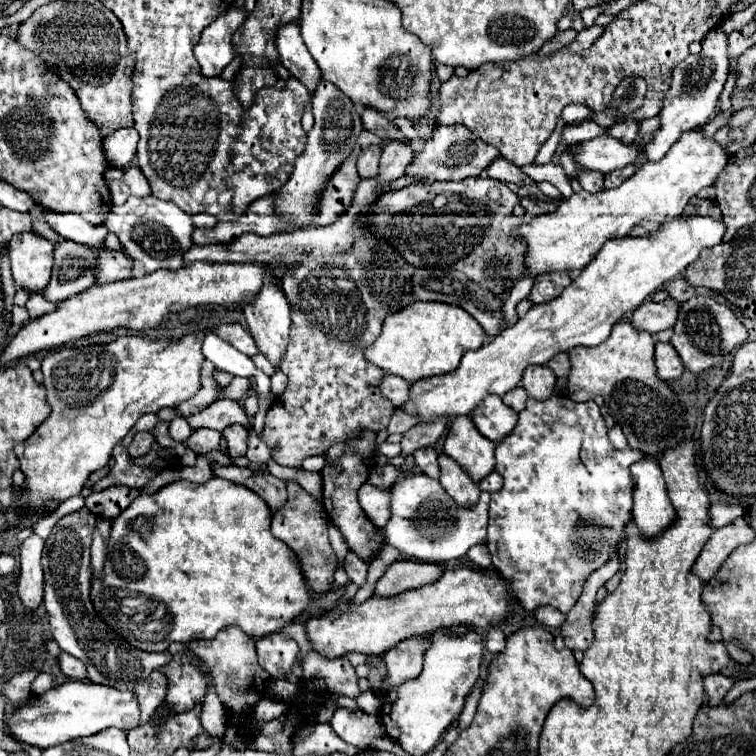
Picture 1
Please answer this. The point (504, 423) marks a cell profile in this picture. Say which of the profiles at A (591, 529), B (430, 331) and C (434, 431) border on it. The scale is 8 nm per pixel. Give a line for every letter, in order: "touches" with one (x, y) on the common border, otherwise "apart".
A: touches (511, 431)
B: apart
C: apart

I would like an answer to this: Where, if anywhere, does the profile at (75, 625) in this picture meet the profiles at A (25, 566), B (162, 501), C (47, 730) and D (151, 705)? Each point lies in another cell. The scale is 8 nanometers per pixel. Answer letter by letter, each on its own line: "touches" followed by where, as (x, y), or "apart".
A: touches (42, 570)
B: touches (112, 630)
C: touches (109, 686)
D: touches (147, 677)

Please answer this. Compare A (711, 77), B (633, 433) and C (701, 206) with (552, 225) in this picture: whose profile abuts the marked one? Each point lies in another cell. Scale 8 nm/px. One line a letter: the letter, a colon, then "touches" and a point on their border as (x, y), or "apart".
A: touches (673, 145)
B: apart
C: touches (687, 203)

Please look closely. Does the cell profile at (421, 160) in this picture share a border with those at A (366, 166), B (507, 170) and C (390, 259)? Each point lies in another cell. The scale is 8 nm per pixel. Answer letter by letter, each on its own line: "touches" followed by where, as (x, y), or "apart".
A: apart
B: touches (491, 163)
C: touches (408, 164)

